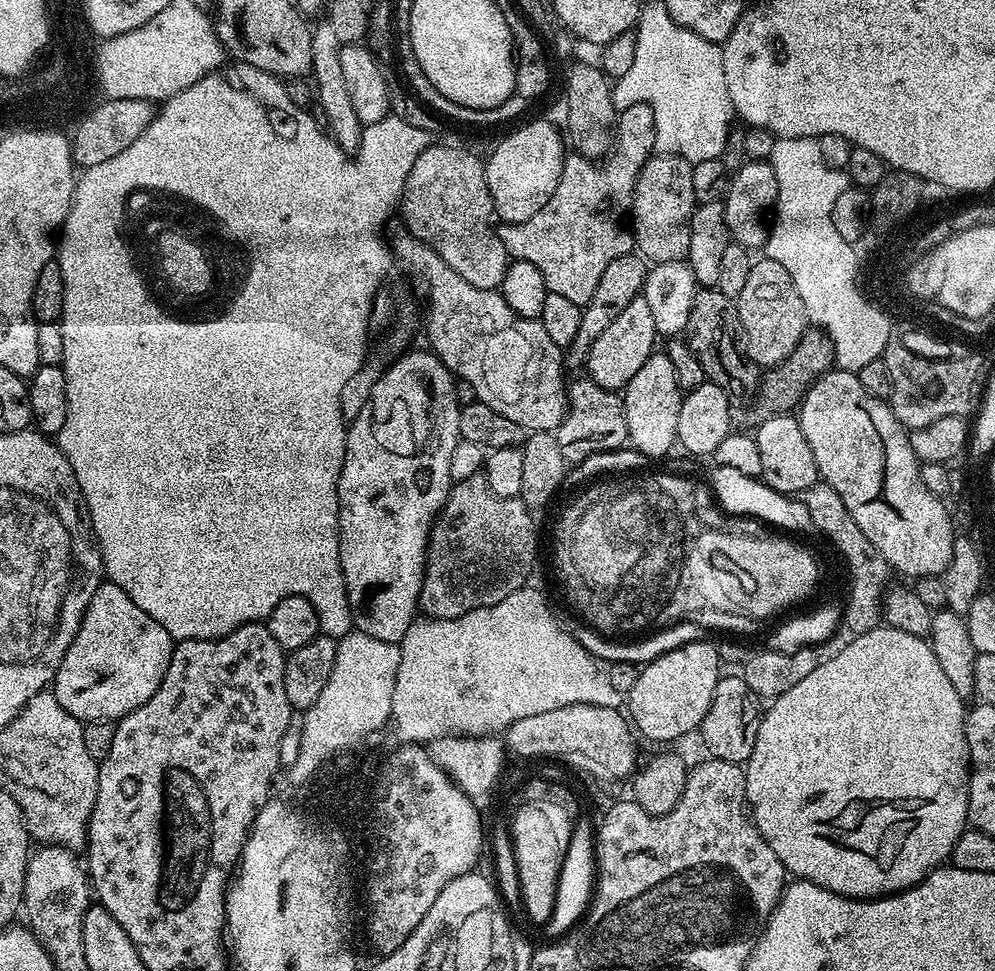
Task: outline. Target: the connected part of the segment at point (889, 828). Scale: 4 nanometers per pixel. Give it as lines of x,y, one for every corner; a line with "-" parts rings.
889,626
861,631
845,648
829,660
812,668
800,681
789,683
780,695
763,709
751,737
752,752
744,769
744,799
756,829
766,838
770,850
778,854
785,873
797,880
809,880
839,896
875,898
903,890
924,879
933,868
943,865
952,855
952,843
968,824
968,743
964,737
965,701
950,686
950,678
938,666
932,646
924,636
904,633

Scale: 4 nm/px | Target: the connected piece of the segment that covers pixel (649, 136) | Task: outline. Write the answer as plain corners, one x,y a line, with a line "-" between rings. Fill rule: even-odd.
639,102
626,106
619,113
618,127
614,132
616,153
613,156
605,155
599,162
579,154
565,155
562,174
549,192
548,199
530,218
501,223
495,229
498,243
506,249
509,257
530,262
530,266
534,266
534,270
542,274
547,291
562,294
562,298
570,298
570,302
575,304
587,305
609,260
633,247
634,241
631,235
626,231
625,225
623,228
620,223
623,220
625,223
632,207
632,191
636,185
636,175
649,156
653,155
655,147
654,110
650,110
648,104

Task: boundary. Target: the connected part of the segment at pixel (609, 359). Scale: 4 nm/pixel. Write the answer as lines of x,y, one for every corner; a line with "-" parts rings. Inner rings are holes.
640,294
633,296
613,316
616,317
593,338
588,348
587,375
603,388
620,390
636,372
638,365
653,351
652,343
658,340
658,333
650,309

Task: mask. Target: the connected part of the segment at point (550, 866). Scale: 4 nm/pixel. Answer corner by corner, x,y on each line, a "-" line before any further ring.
526,808
516,818
517,855
514,857
519,884
518,896
524,903
524,912
540,926
547,925
556,905
556,887
564,855
570,842
572,826
564,823
557,812
545,808

